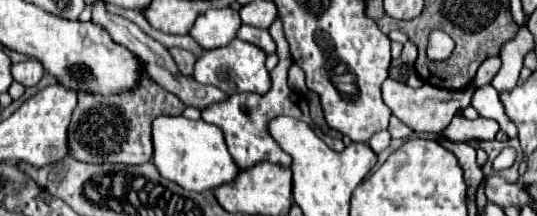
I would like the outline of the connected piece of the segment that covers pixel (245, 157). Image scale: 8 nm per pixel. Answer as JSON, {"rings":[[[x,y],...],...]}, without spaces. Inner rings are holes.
{"rings":[[[280,18],[270,26],[270,36],[276,42],[276,54],[280,58],[278,66],[270,72],[270,76],[272,76],[272,88],[266,94],[236,94],[236,96],[230,96],[226,102],[212,104],[212,106],[208,106],[208,108],[202,110],[202,120],[206,120],[208,124],[218,126],[224,132],[228,150],[230,150],[230,154],[232,154],[232,158],[234,158],[234,162],[238,164],[240,170],[248,170],[248,168],[252,168],[252,166],[256,166],[260,162],[272,162],[272,164],[290,168],[290,164],[292,164],[290,156],[284,150],[280,150],[280,146],[266,132],[266,124],[268,124],[270,118],[274,118],[274,116],[292,116],[292,118],[300,118],[300,120],[312,124],[306,98],[298,96],[286,84],[286,76],[288,76],[288,68],[292,66],[292,58],[290,58],[290,52],[288,52],[288,42],[284,40]]]}

